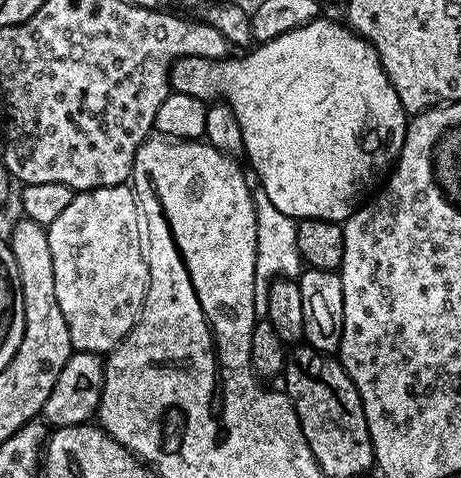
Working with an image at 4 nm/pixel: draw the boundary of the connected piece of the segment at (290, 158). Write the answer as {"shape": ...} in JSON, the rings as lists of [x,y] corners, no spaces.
{"shape":[[[320,18],[301,26],[297,30],[289,30],[289,34],[281,34],[281,38],[273,38],[269,42],[252,47],[240,60],[227,60],[228,58],[212,58],[202,54],[196,56],[180,55],[179,59],[171,65],[169,73],[171,87],[181,94],[189,94],[193,98],[201,98],[204,102],[222,102],[230,106],[237,114],[237,122],[241,122],[243,135],[243,150],[245,160],[251,163],[253,171],[259,175],[259,185],[263,193],[281,210],[281,214],[290,216],[292,220],[348,220],[355,209],[364,203],[367,191],[375,183],[382,181],[390,173],[393,165],[398,161],[399,151],[403,149],[409,113],[401,106],[401,98],[397,98],[397,90],[389,82],[385,70],[379,61],[379,55],[368,40],[362,40],[355,32],[347,27],[346,23],[334,24],[331,20]]]}

